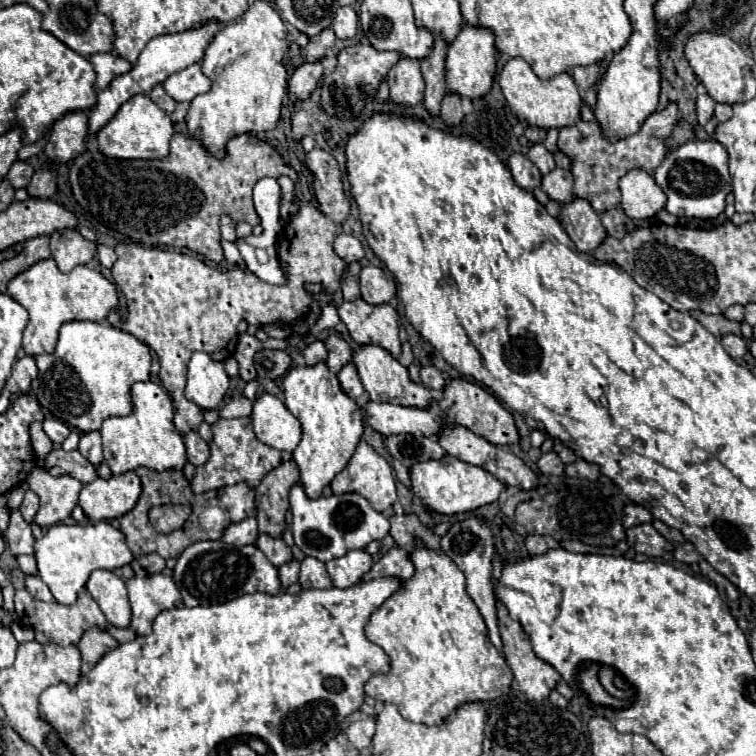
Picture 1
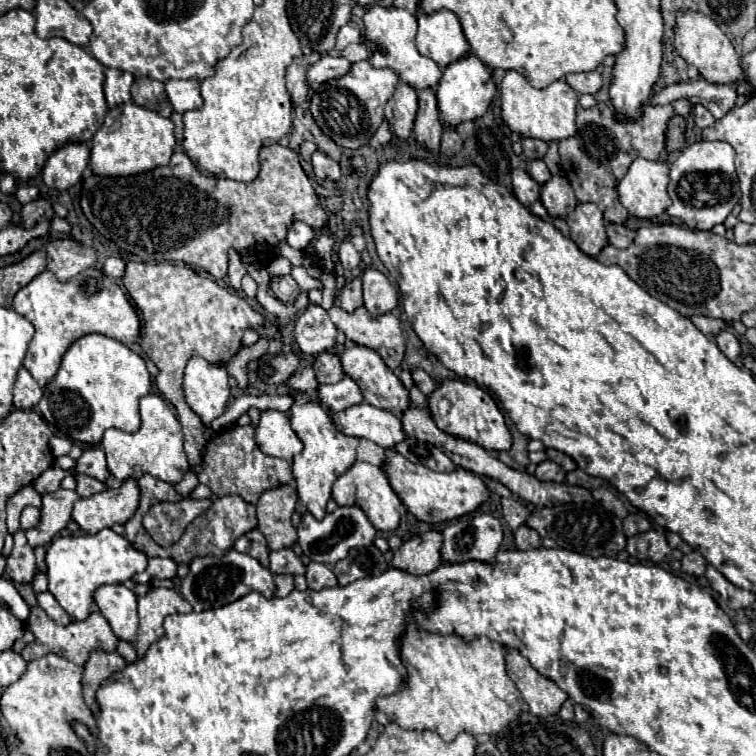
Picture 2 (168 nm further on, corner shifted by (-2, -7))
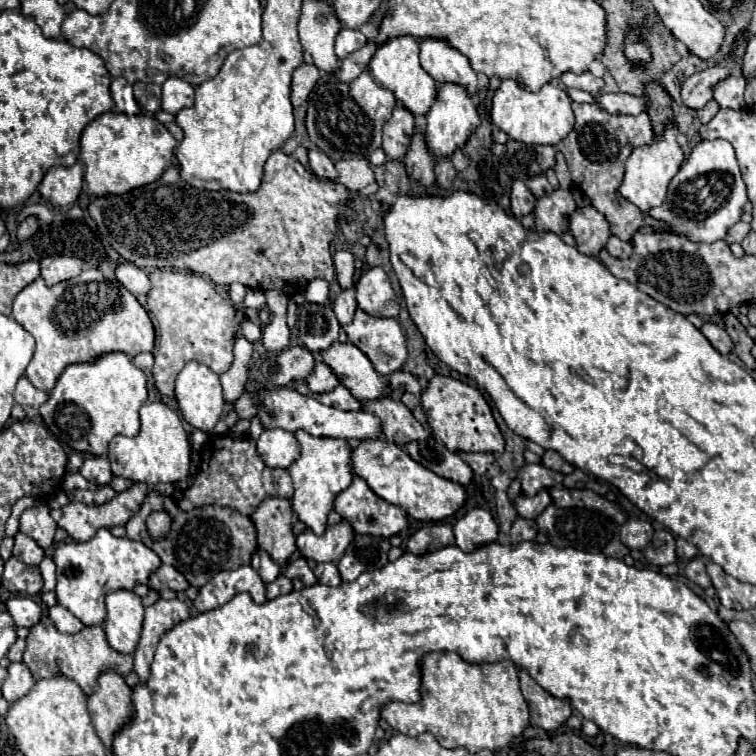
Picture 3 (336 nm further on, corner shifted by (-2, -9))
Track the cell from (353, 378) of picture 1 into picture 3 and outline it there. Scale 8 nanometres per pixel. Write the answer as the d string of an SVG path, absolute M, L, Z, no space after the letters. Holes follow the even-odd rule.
M339 384L335 390L327 392L327 394L311 394L317 402L323 402L325 406L335 406L339 410L359 410L361 402L357 398L353 398L353 394Z

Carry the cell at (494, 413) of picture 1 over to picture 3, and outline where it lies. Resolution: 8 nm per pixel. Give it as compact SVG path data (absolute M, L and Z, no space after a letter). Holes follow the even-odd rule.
M437 374L429 382L429 386L423 390L421 406L423 406L423 412L427 416L433 436L441 440L449 450L503 454L503 448L505 448L503 434L491 414L491 408L485 396L475 386Z

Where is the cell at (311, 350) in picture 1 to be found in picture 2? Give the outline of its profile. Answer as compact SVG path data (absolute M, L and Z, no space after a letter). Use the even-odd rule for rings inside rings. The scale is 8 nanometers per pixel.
M303 368L301 372L295 372L295 376L291 376L289 380L285 380L285 384L287 384L293 392L299 392L299 390L313 392L313 390L319 386L319 382L315 380L313 368Z

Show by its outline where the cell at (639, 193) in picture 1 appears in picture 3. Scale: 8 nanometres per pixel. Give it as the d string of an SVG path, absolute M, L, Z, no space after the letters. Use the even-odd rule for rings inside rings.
M675 124L667 126L667 130L663 132L661 138L657 138L653 144L635 148L625 162L627 170L625 170L625 178L619 186L619 194L625 200L629 200L631 204L635 204L643 214L647 214L651 208L663 204L665 194L667 194L667 186L669 186L671 178L677 174L677 170L685 158L677 140L675 140L675 132L677 132Z

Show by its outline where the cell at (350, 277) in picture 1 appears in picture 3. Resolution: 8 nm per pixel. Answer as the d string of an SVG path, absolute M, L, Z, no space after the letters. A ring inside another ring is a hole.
M347 288L347 290L341 290L341 294L335 298L333 302L333 312L339 320L341 326L349 324L353 320L353 314L357 310L357 300L355 300L355 288Z

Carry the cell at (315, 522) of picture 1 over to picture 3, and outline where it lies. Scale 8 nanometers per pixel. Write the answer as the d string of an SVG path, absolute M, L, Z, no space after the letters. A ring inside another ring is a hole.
M341 520L335 526L327 526L325 534L321 536L317 536L311 528L305 528L297 536L297 548L305 558L311 558L315 562L337 562L353 538L353 526L347 520Z

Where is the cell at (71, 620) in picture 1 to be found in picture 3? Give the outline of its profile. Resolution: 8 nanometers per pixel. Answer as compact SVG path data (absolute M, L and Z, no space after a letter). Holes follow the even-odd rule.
M43 616L27 636L27 648L23 654L23 662L31 670L33 678L49 678L55 672L65 674L67 678L75 680L85 694L93 694L97 688L97 676L103 670L115 670L123 676L127 676L133 670L133 656L131 654L119 654L107 644L105 632L101 626L85 626L77 634L63 634L55 628L55 624L49 620L49 616Z

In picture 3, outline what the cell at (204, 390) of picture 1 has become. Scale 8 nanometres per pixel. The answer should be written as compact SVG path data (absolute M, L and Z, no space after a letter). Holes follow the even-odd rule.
M187 362L177 376L175 396L183 418L193 428L211 434L225 408L219 376L205 364Z

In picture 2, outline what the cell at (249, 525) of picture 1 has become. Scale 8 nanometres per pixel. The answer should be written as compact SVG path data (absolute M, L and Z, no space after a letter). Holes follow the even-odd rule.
M251 530L247 534L243 534L237 542L235 542L235 550L253 556L255 560L259 560L265 568L269 566L269 548L265 542L265 536L259 530Z

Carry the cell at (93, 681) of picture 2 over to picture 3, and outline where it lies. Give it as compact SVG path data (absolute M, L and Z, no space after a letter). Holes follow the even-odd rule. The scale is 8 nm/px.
M107 670L103 672L99 678L97 678L97 690L87 698L89 702L89 714L91 714L91 720L93 720L93 726L101 738L101 742L111 750L111 742L113 742L113 736L115 732L127 724L131 720L131 688L125 684L125 678L113 670Z

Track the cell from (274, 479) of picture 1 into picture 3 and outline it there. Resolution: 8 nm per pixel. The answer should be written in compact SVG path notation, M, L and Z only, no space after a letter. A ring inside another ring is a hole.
M267 498L259 504L251 520L257 528L259 548L269 552L277 564L285 564L297 550L293 534L293 508L287 498Z

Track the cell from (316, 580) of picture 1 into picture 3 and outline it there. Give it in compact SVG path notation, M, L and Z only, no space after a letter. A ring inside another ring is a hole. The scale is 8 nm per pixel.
M327 562L327 564L317 564L315 566L315 578L319 584L325 584L325 586L339 586L341 584L341 578L339 578L339 570L333 562Z

